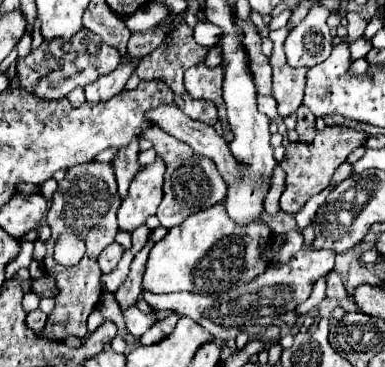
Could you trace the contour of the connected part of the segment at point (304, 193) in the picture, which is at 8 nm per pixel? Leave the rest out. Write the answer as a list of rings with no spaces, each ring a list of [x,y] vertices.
[[[333,125],[333,127],[325,127],[323,131],[319,131],[317,137],[313,139],[313,143],[305,145],[301,141],[293,141],[293,143],[289,141],[285,145],[287,147],[285,159],[279,163],[287,173],[287,187],[279,201],[281,209],[285,213],[297,213],[313,195],[321,193],[331,183],[335,169],[349,157],[351,151],[355,151],[359,145],[363,145],[367,141],[367,137],[369,135],[363,131]]]

